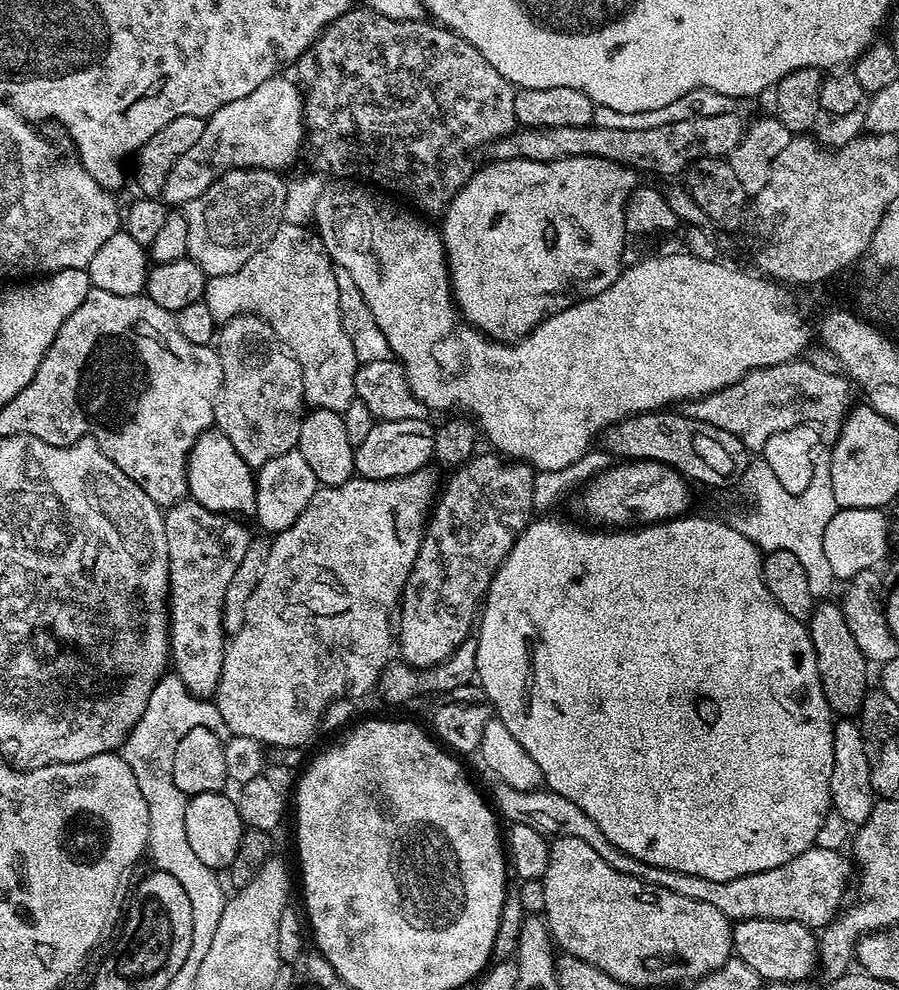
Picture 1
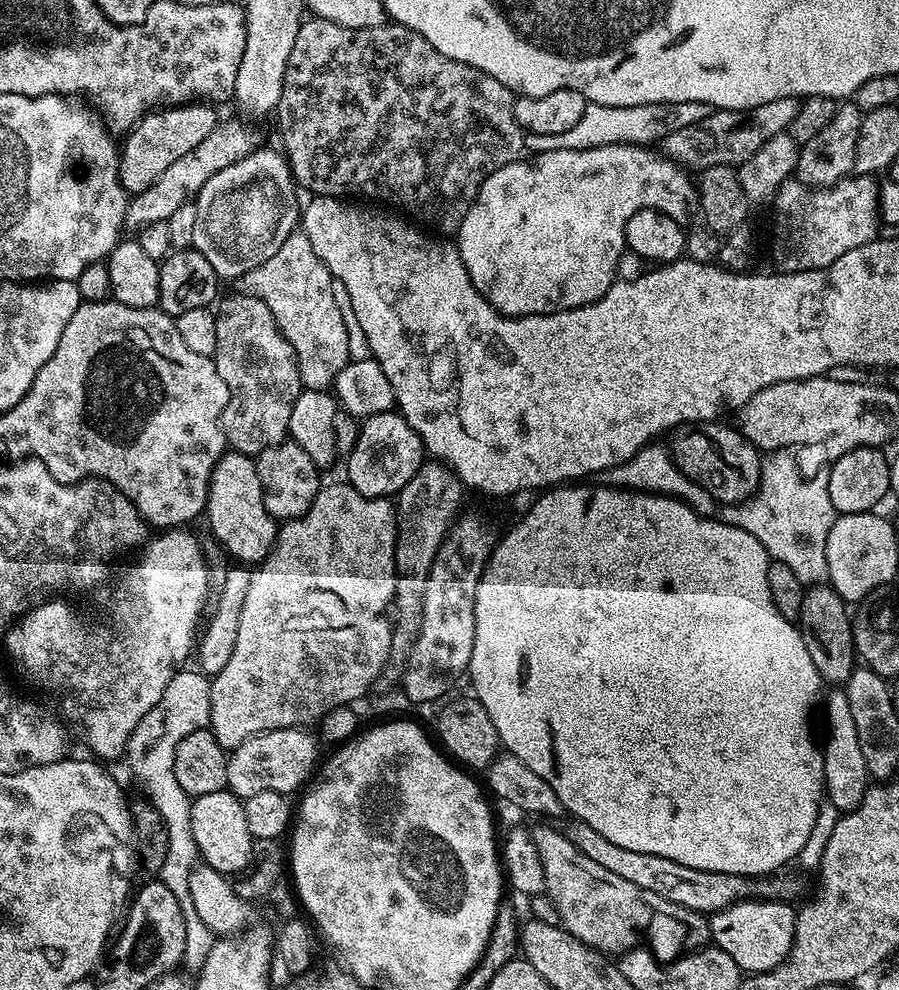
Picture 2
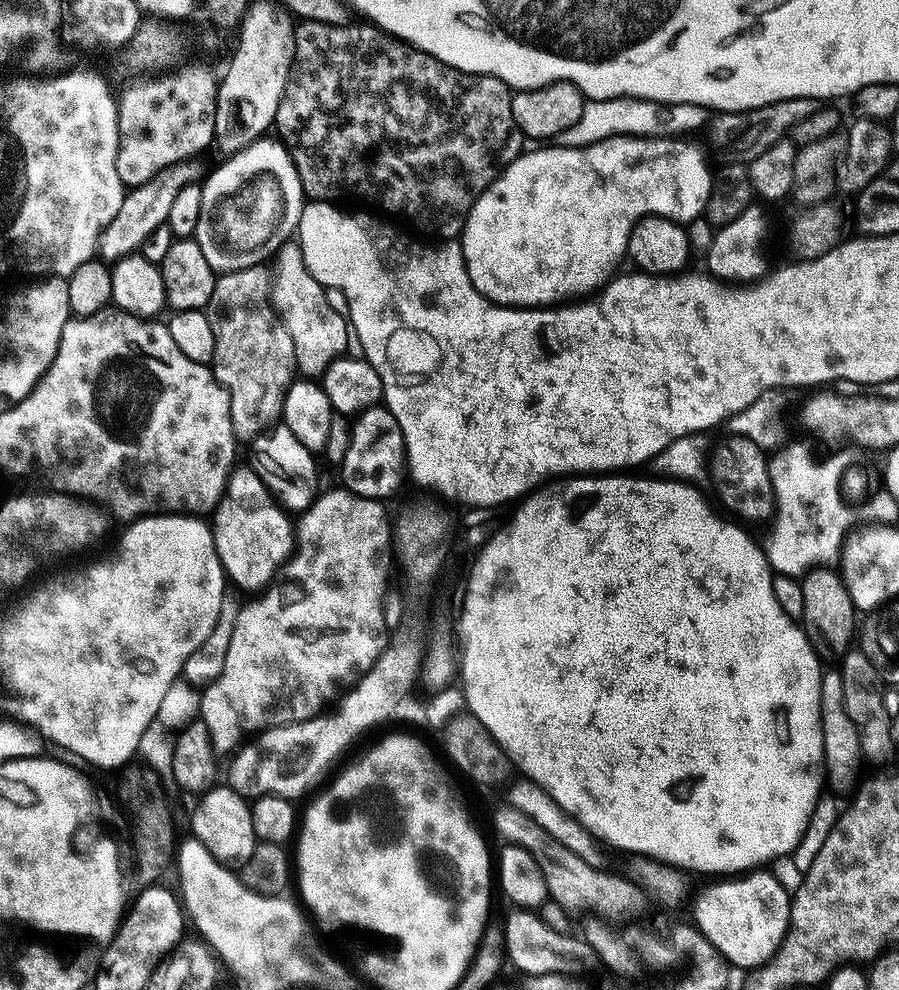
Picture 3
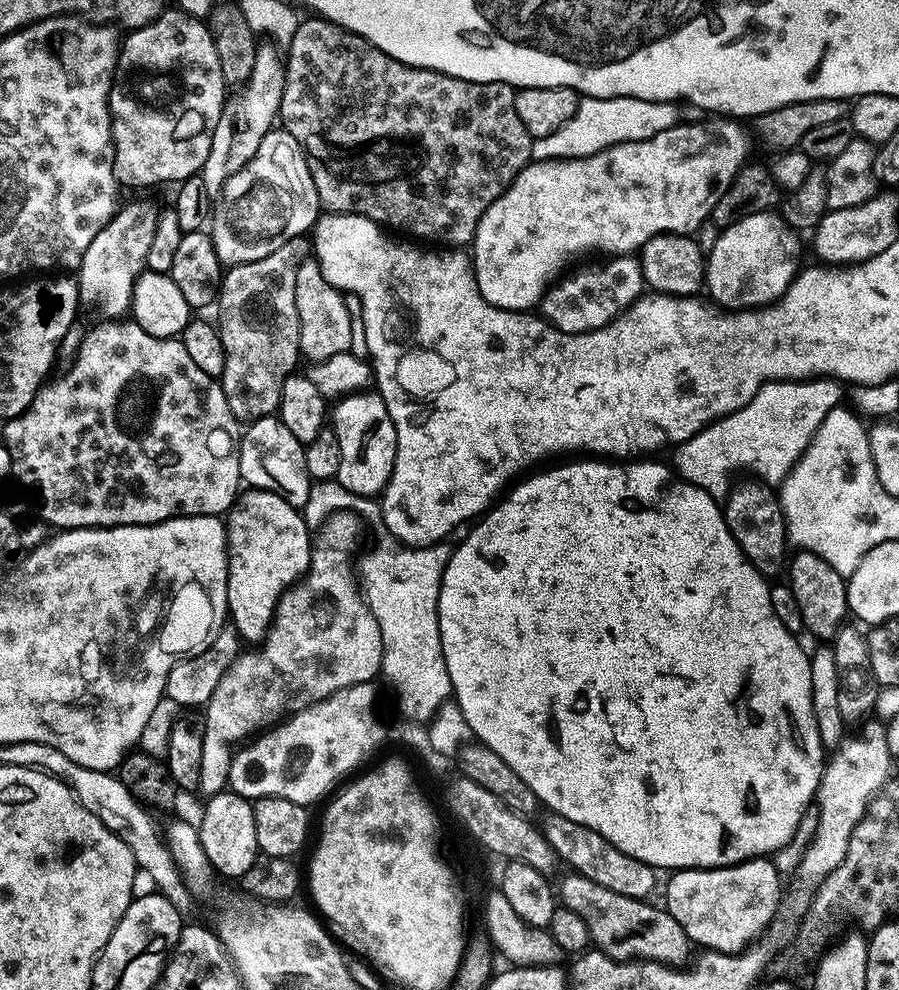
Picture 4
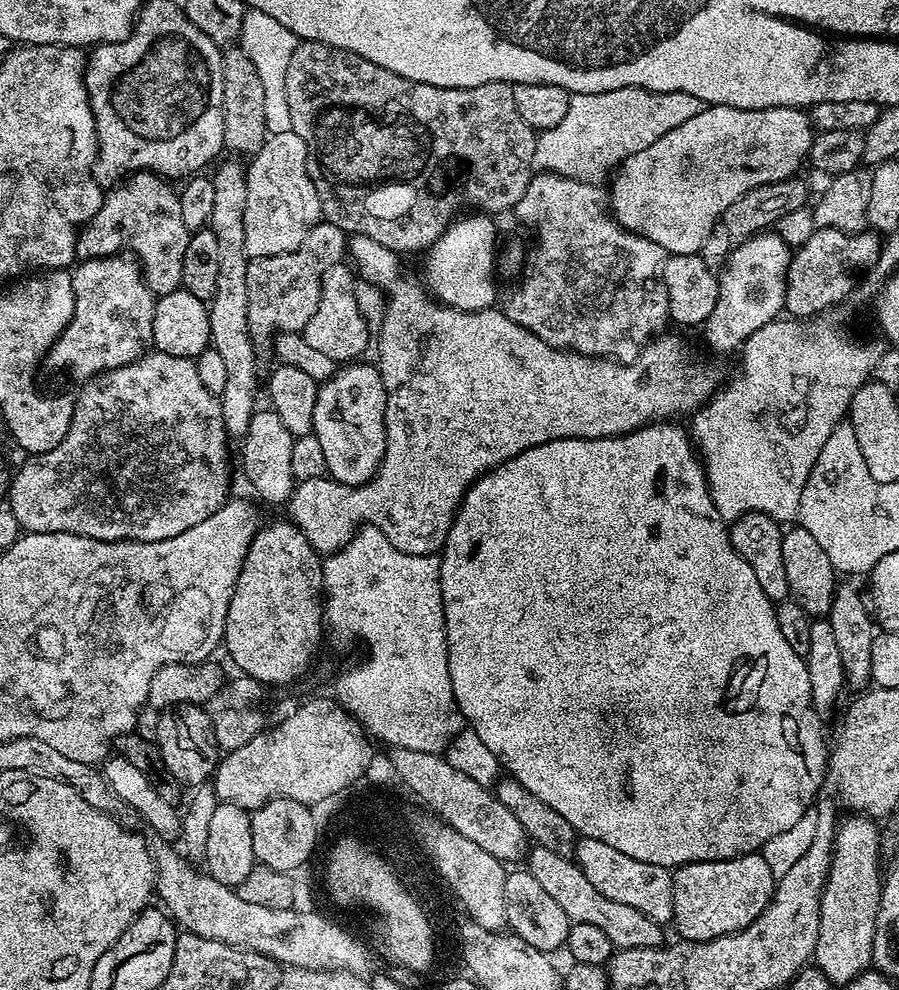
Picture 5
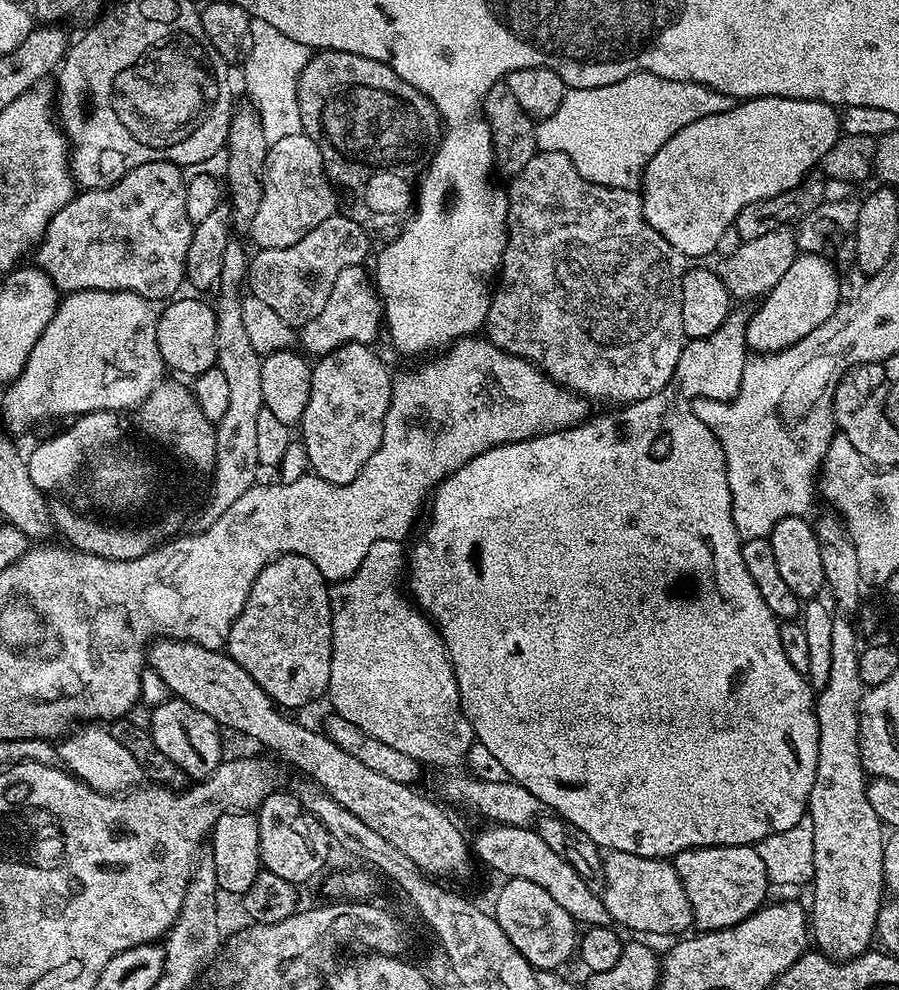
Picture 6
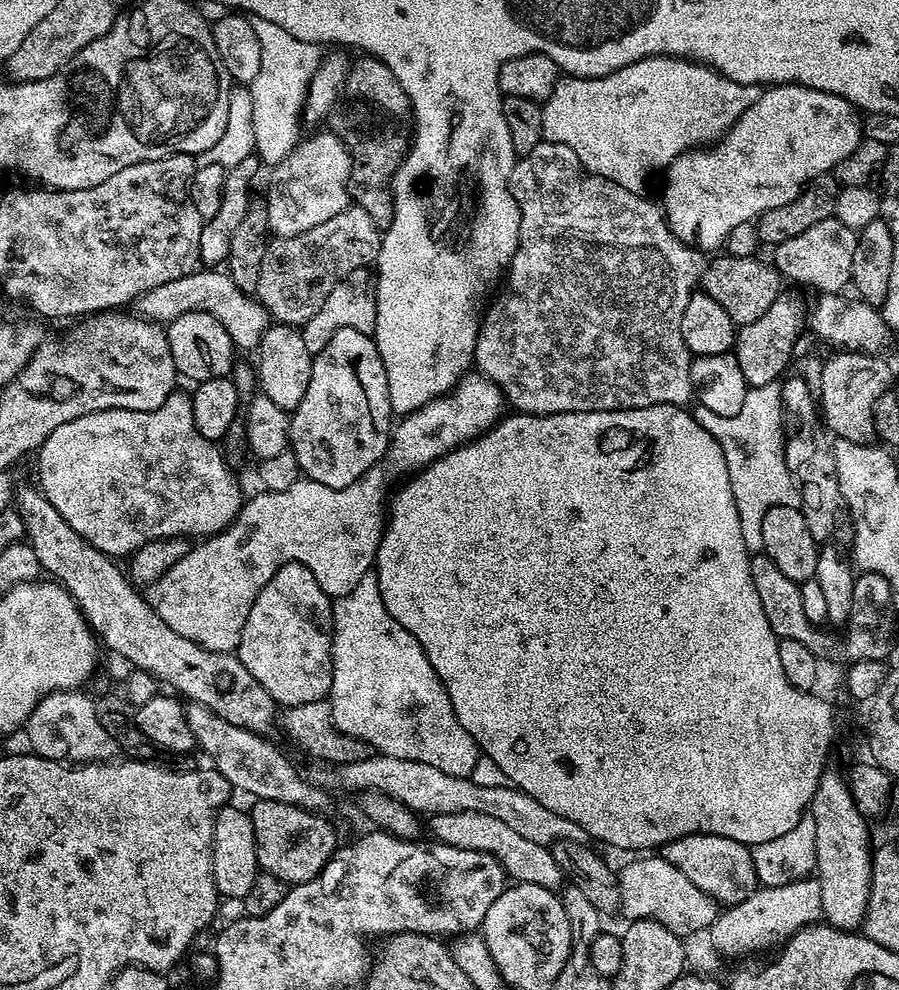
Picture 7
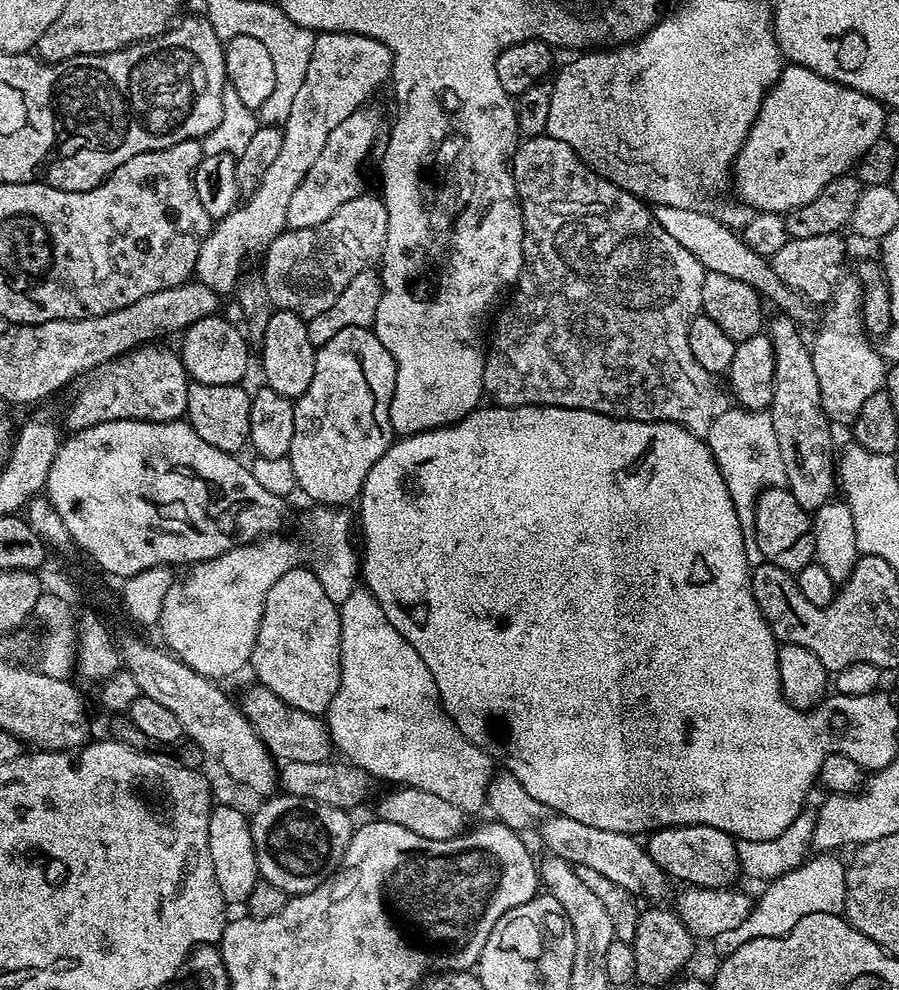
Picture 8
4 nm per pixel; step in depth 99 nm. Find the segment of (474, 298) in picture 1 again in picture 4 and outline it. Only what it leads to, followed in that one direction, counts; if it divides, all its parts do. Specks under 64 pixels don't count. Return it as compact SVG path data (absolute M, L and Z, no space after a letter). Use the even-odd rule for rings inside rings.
M708 118L708 121L706 120L703 122L681 122L670 130L662 130L662 134L654 134L654 138L615 144L594 156L588 156L585 160L529 162L516 175L512 185L488 207L486 214L482 214L482 218L478 222L476 239L470 245L472 270L482 298L486 298L486 302L490 302L494 306L505 308L511 312L532 310L539 305L544 293L548 291L550 281L557 275L556 268L560 267L564 259L574 252L582 252L586 248L598 248L602 252L608 252L604 254L632 254L647 240L655 236L662 236L667 232L686 236L699 230L704 225L704 221L711 217L716 200L722 198L722 194L726 194L726 190L749 159L748 136L744 133L743 126L740 125L743 123L732 118Z

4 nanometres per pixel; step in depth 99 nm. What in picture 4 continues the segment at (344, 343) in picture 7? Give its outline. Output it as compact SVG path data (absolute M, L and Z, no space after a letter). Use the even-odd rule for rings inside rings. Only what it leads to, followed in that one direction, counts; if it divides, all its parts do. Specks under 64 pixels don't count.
M361 390L353 392L349 396L339 397L335 404L336 409L333 412L331 409L330 412L330 427L336 436L336 445L340 455L335 483L356 496L375 497L377 494L383 493L385 486L388 485L396 457L396 431L394 430L394 422L386 410L386 402L375 390Z

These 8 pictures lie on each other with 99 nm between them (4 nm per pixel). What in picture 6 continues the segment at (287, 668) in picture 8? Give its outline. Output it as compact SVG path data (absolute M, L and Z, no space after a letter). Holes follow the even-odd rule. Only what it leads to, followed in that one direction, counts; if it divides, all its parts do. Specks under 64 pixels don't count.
M288 552L272 560L254 578L254 586L250 586L250 598L246 598L246 606L242 606L242 614L234 622L228 635L226 651L228 655L266 690L273 704L281 709L304 708L323 697L330 682L330 658L332 657L332 611L328 597L329 581L318 574L318 566L310 562L310 558L302 558L298 554Z

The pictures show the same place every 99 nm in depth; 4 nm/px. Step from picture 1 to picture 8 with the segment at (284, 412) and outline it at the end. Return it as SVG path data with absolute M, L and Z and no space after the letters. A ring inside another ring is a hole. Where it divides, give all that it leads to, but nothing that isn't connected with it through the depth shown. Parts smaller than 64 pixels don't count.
M379 195L355 196L346 206L338 206L338 210L326 222L309 228L288 228L263 253L262 271L266 282L266 294L270 294L273 305L281 312L293 312L310 321L322 310L330 310L334 306L334 298L346 290L350 278L364 268L373 267L383 257L388 235L388 215L383 199Z

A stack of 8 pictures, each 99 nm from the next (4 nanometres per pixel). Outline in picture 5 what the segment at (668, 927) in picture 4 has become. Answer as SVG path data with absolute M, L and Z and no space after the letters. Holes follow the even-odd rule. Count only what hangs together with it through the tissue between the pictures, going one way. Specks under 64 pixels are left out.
M536 846L527 853L526 871L530 873L538 886L546 890L548 899L553 900L562 910L566 910L571 923L590 923L610 938L616 950L622 948L658 948L661 947L661 925L654 923L642 910L634 910L634 906L626 906L623 902L614 902L614 898L606 898L606 894L598 894L590 882L586 882L586 874L576 865L575 859L558 854L554 850Z

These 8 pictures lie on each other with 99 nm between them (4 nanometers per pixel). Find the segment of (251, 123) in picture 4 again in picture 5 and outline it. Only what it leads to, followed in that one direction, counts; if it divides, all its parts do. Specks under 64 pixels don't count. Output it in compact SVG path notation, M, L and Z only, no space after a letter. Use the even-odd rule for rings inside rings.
M228 158L219 161L220 169L211 173L214 182L214 214L211 230L218 238L218 287L214 298L208 304L210 318L210 346L218 350L226 365L226 390L222 390L220 405L222 418L229 437L243 438L248 435L250 418L258 410L256 404L256 352L248 329L248 295L246 294L246 236L242 218L246 212L246 175L245 165L239 159Z

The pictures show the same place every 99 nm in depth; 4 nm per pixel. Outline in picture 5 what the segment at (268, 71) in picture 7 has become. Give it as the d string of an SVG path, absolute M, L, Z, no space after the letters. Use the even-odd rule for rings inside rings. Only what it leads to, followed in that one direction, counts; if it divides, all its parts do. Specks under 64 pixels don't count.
M248 8L242 18L242 30L238 37L239 47L254 62L258 70L258 79L262 81L262 90L266 90L266 126L271 134L286 134L292 130L290 106L286 106L286 70L290 66L298 41L294 33L286 30L282 22L264 14L257 8Z

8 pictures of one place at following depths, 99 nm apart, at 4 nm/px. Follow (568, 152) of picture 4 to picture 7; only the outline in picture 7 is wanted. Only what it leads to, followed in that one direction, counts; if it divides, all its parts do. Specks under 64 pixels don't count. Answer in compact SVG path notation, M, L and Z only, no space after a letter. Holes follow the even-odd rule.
M651 56L642 58L638 62L630 62L630 66L622 66L622 70L614 70L610 74L589 80L581 76L561 75L550 98L543 101L542 130L545 140L558 142L562 146L570 146L570 150L574 150L574 154L578 154L578 162L582 162L586 172L593 172L595 176L606 178L610 182L622 186L622 190L630 190L630 194L643 196L649 191L648 183L651 182L655 172L663 173L668 165L674 162L674 158L678 158L684 152L715 144L721 136L728 133L730 126L734 126L734 122L738 122L738 118L742 118L742 114L746 114L746 110L750 110L750 106L754 106L754 102L758 102L761 91L762 88L759 84L739 84L726 78L720 72L715 72L707 64L697 64L695 60L685 60L679 56Z

